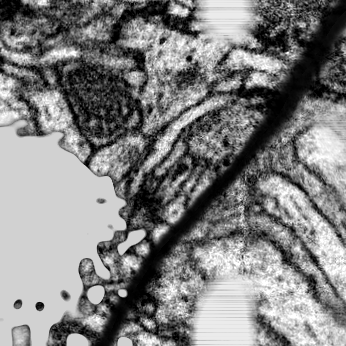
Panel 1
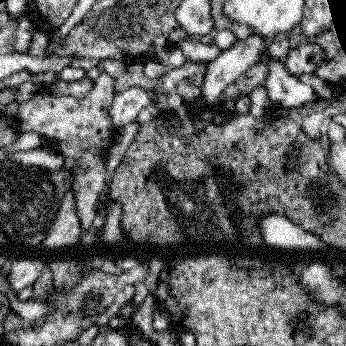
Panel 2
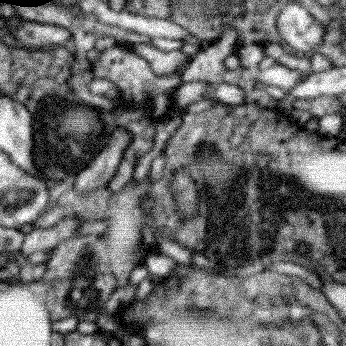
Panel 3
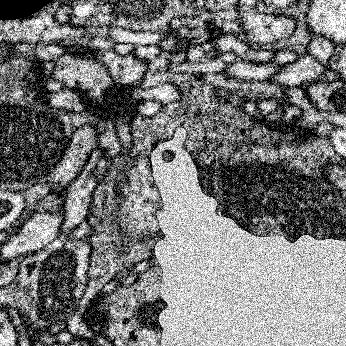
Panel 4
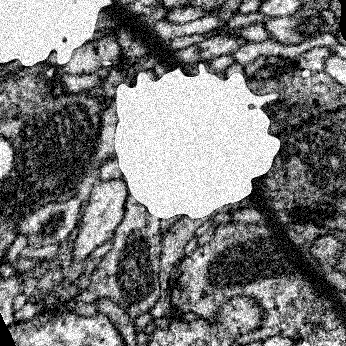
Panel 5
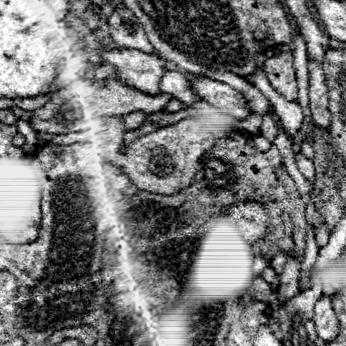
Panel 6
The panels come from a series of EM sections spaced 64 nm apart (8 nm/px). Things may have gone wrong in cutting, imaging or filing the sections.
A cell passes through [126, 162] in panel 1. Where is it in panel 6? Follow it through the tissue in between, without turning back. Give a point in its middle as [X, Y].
[228, 100]

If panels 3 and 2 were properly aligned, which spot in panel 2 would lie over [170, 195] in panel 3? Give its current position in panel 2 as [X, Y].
[137, 224]

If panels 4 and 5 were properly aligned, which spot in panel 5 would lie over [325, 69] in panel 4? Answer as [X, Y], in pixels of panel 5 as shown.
[286, 2]

